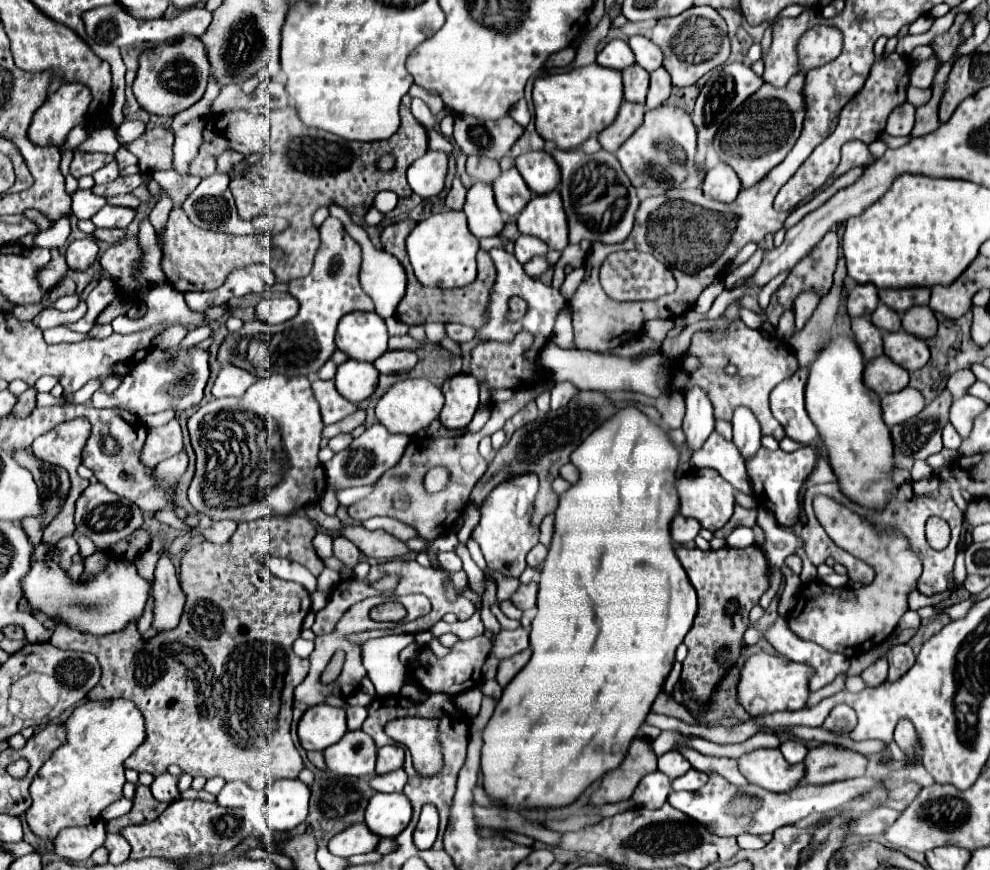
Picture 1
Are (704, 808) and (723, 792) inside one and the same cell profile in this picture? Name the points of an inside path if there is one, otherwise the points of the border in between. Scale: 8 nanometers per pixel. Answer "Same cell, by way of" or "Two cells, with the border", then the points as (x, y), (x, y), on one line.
Same cell, by way of (716, 801)

